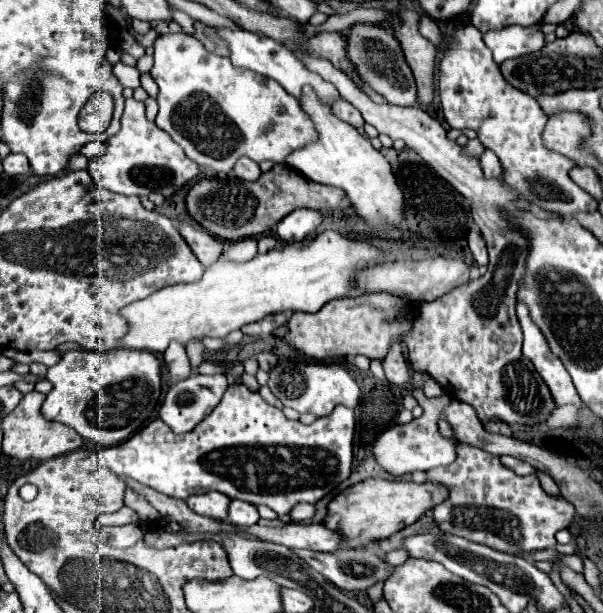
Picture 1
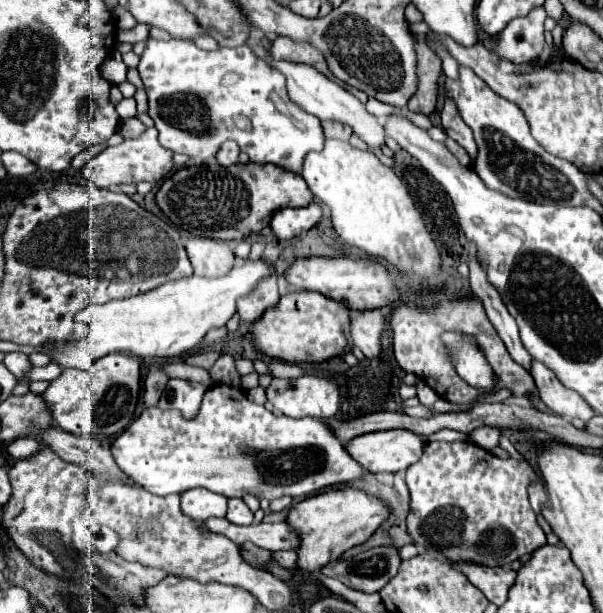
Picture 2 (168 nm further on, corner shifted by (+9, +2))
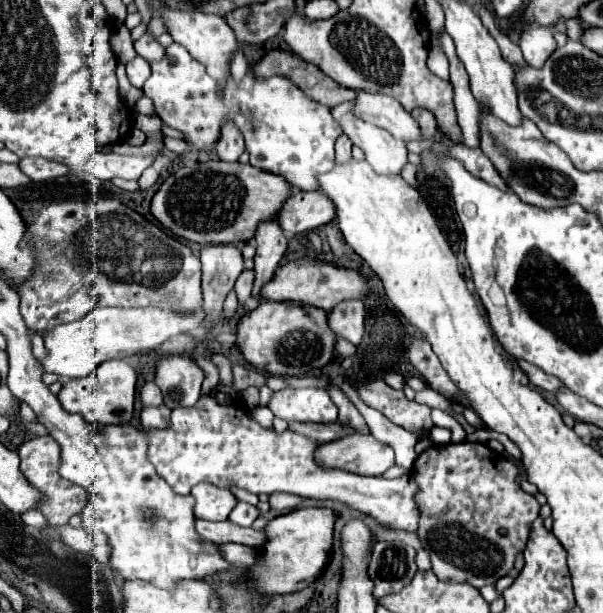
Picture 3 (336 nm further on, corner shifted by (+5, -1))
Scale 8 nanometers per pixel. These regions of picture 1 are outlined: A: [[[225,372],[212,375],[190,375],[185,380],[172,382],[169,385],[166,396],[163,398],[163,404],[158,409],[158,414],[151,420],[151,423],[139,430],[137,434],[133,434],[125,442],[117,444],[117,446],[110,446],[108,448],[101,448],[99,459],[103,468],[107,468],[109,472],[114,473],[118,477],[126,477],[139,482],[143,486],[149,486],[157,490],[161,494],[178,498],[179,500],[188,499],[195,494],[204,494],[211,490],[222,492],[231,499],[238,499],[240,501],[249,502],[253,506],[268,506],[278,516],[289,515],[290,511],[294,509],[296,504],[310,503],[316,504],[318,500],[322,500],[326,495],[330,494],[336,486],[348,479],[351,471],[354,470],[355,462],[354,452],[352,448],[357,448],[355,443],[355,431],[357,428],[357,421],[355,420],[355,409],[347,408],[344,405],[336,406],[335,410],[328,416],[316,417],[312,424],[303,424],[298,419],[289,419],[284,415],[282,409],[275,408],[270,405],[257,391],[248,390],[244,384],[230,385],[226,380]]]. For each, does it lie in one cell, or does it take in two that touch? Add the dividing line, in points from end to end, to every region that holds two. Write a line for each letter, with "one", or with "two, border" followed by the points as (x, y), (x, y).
A: two, border (229, 386), (211, 411), (190, 431), (185, 433), (176, 434), (156, 415)

